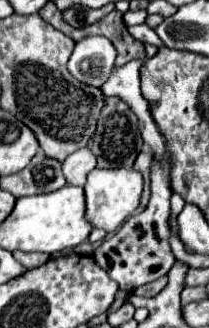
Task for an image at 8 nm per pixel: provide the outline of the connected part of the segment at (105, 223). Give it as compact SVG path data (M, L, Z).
M94 168L88 174L88 182L84 186L86 192L86 220L94 226L94 228L102 228L106 232L114 232L126 218L128 214L132 214L138 208L140 202L140 194L142 194L142 174L136 170L100 170Z

